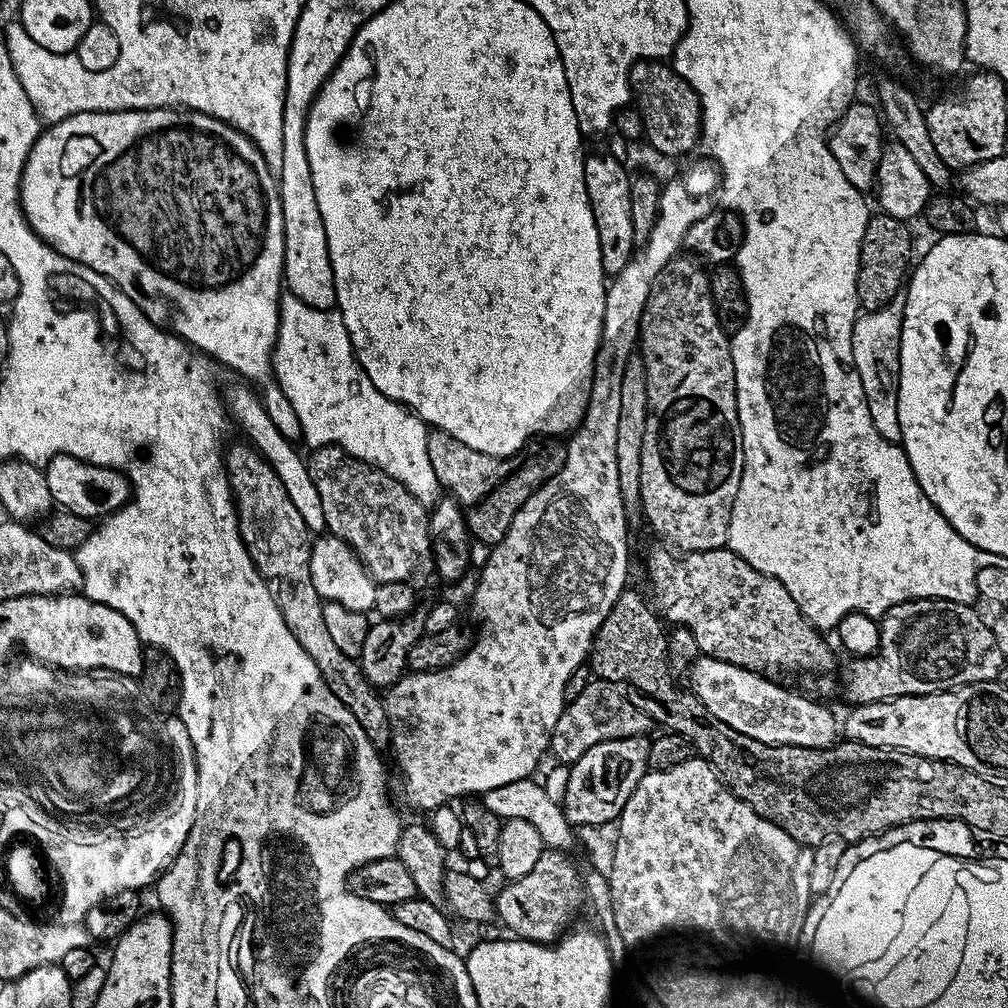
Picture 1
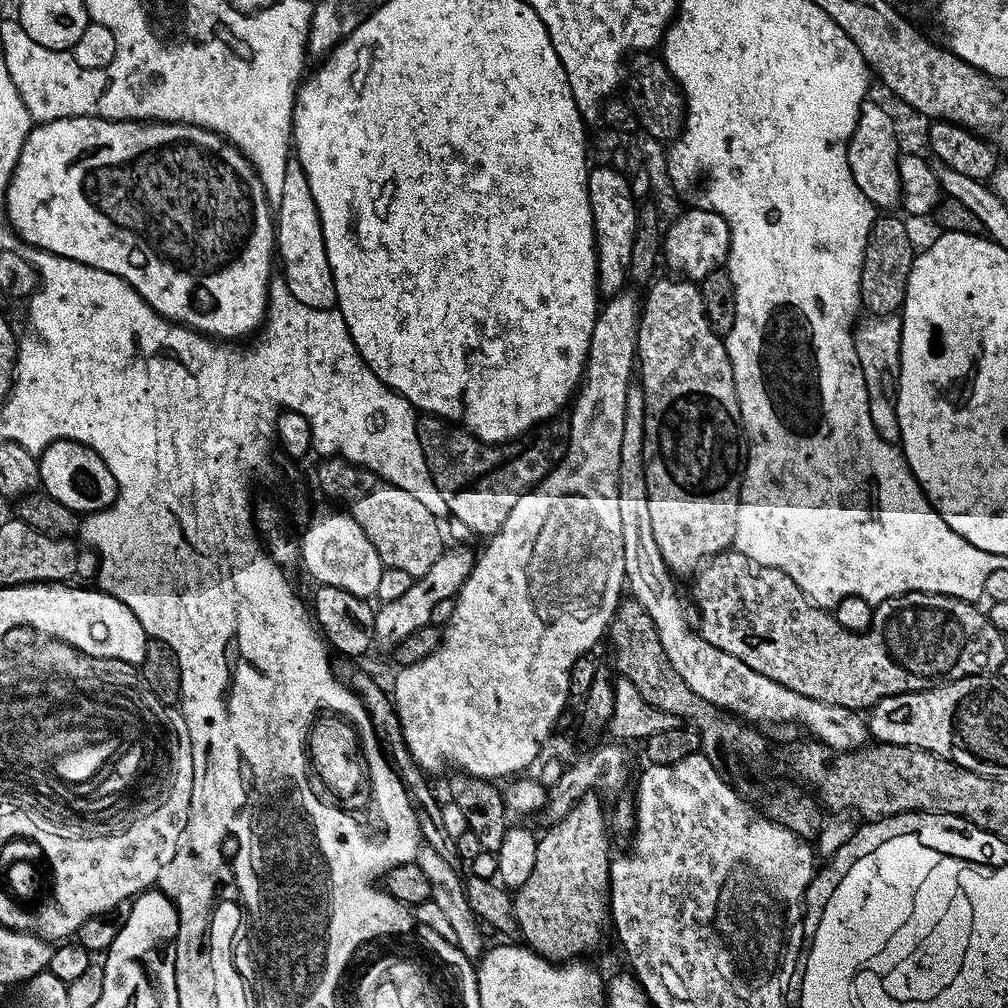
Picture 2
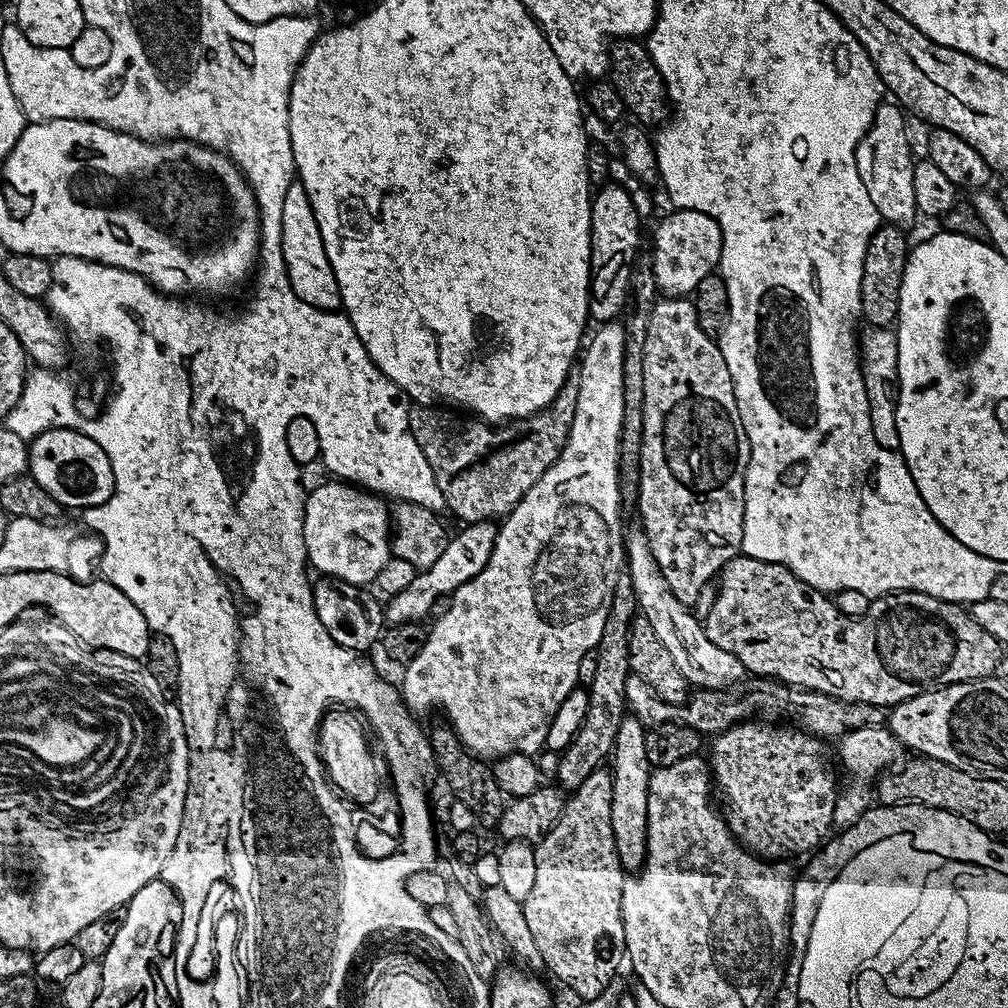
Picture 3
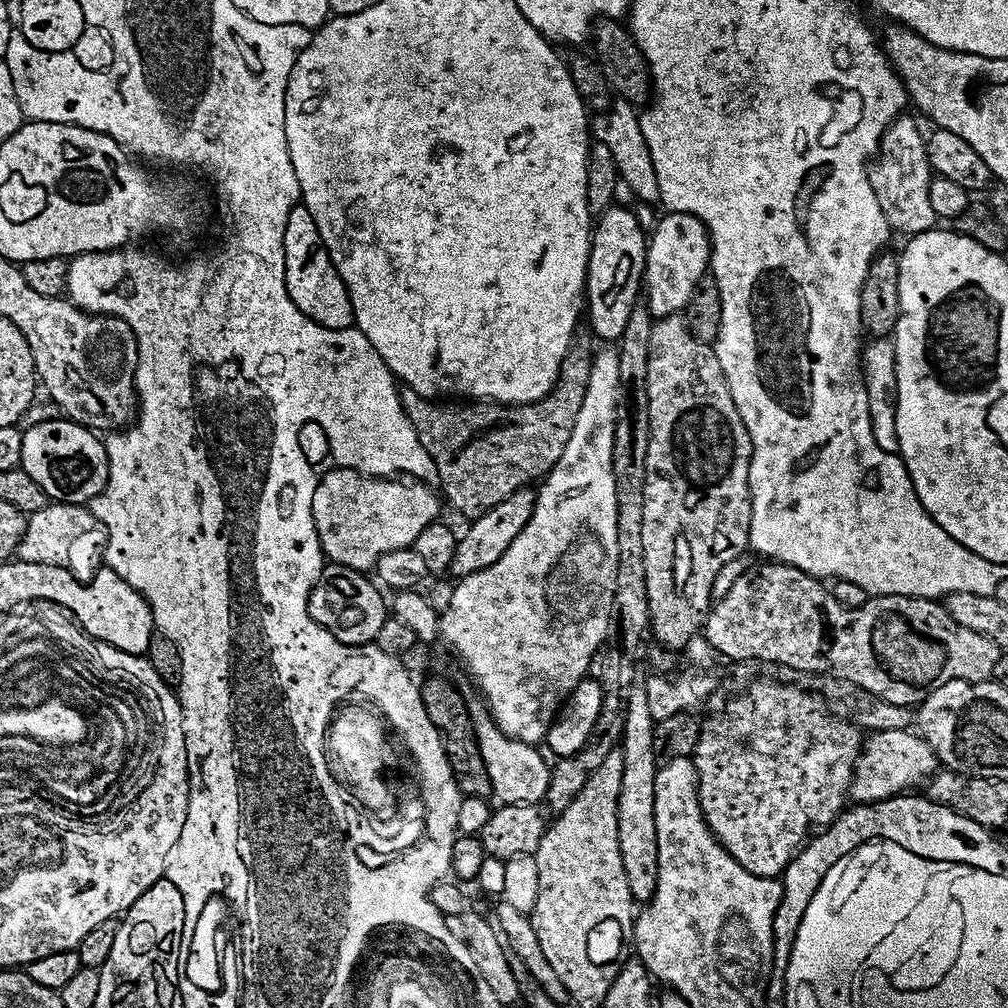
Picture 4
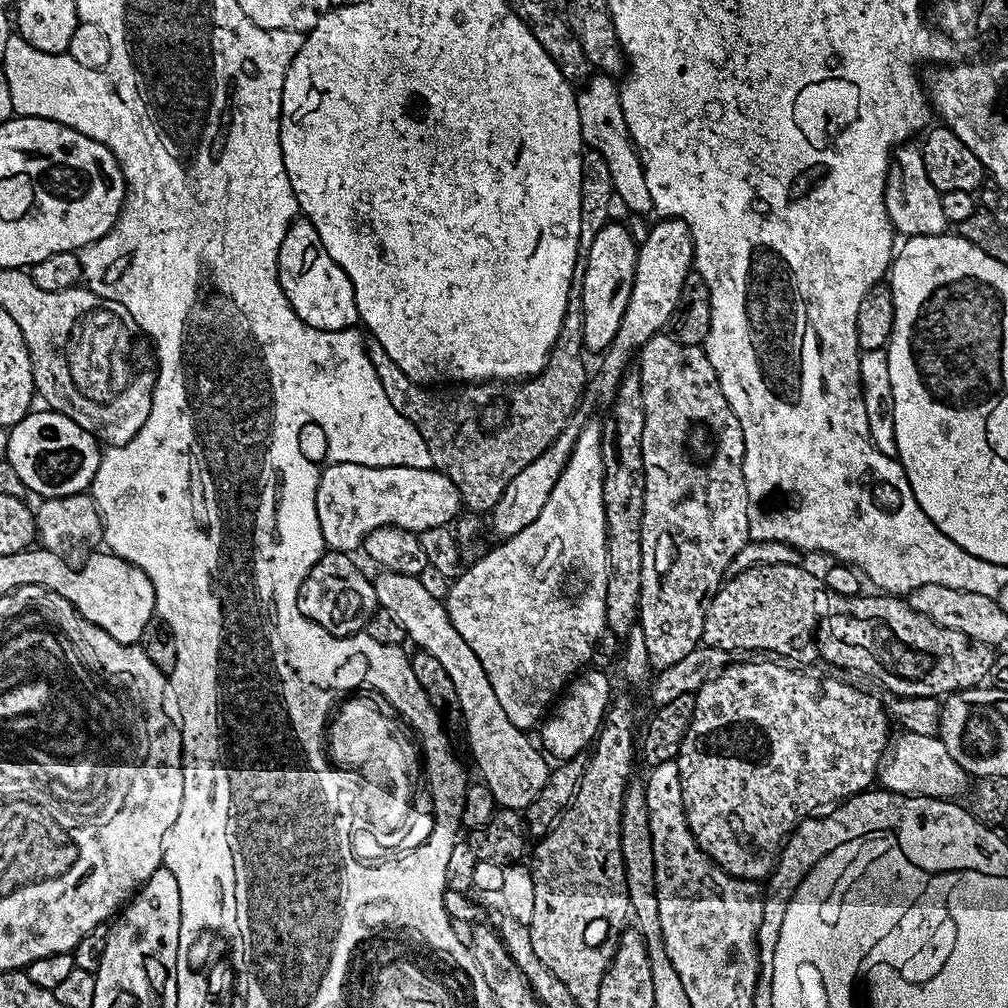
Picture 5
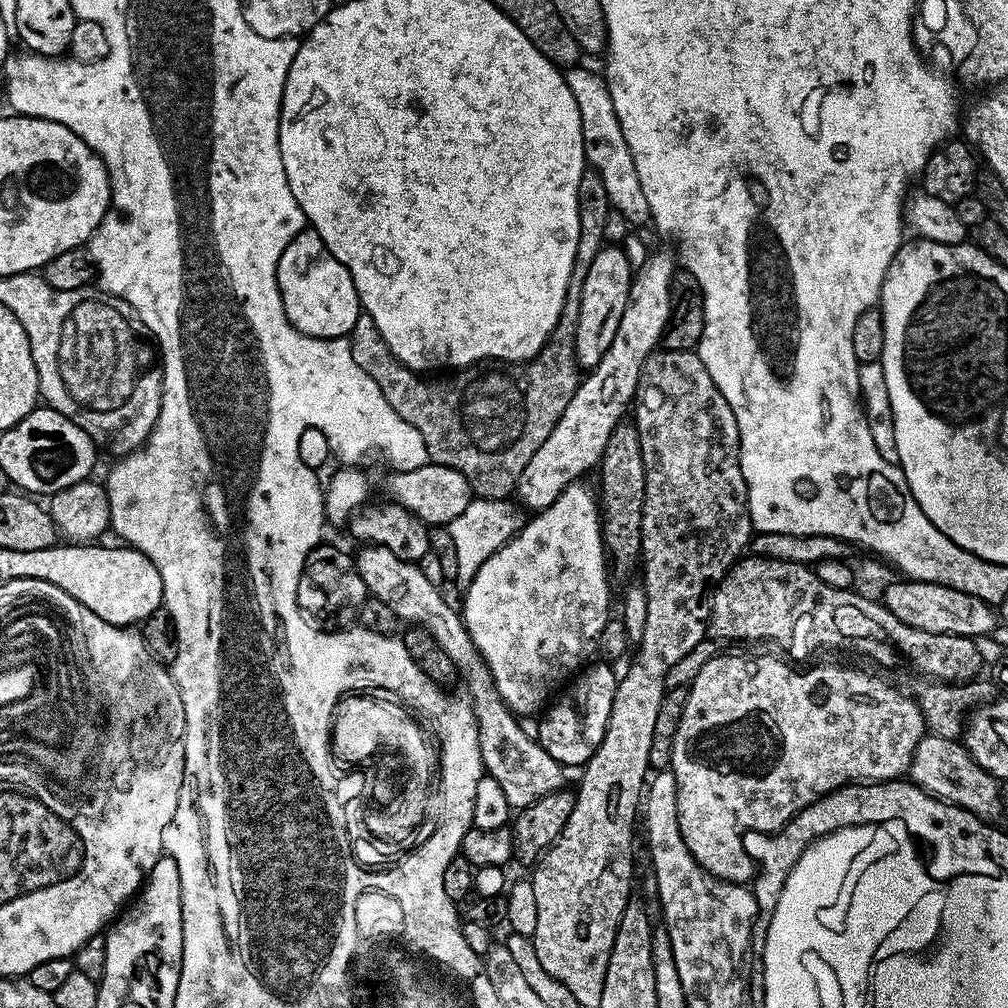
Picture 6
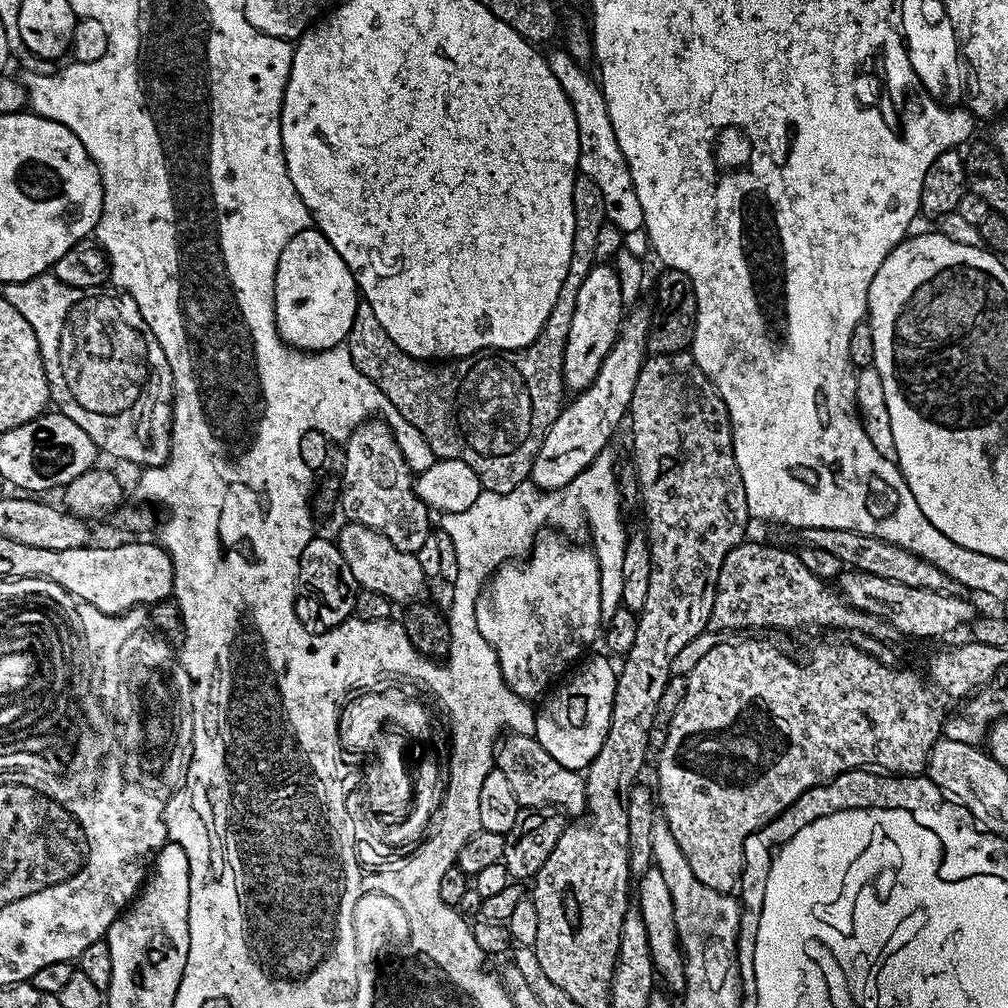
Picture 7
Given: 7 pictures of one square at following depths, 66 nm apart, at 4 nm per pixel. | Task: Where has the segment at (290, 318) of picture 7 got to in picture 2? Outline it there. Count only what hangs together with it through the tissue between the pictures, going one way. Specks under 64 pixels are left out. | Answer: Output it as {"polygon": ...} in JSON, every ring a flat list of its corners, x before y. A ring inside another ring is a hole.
{"polygon":[[289,159,286,166,286,179,282,190,282,202,275,205,274,223,276,226,276,247,278,249,278,260,284,263,282,275,285,282,290,286,290,294,298,298,311,308,336,308,336,287,330,270,330,262,326,258,326,242,322,234,322,222,318,214,318,206,314,202,314,194,310,194,310,182,306,182,306,174,302,170,300,161]]}

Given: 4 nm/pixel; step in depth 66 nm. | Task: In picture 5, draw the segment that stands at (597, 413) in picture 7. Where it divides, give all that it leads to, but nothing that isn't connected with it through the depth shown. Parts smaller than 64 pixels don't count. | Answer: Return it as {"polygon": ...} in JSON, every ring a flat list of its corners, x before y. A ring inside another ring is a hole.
{"polygon":[[671,218,657,219,657,224,653,223,649,227,649,237,646,242,642,242,636,249,636,269,634,270,634,290,630,290,630,302,626,302,626,314,622,314,622,326,618,326,618,334,614,334,614,342,610,342,608,351,603,353,600,364,600,373,593,375,590,380,590,396,596,400,601,400,604,406,611,405,616,396,616,387,620,384,628,364,633,363,634,357,643,348,644,344,652,336,665,331,664,323,671,321,676,314,676,307,680,301,680,291,686,282,686,278,693,271,694,246,692,245,692,235,690,226,686,222],[568,423,562,430,562,434,558,434,556,441,545,452,538,454,538,458,534,458,534,462,530,462,526,470,521,470,516,477,510,478,510,486,502,490,502,498,498,498,490,513,492,532,500,536,496,538,507,538,526,530,526,526,530,526,530,522,534,522,534,518,542,514,542,506,546,506,546,498,550,498,550,490,554,490,554,482,558,482,570,458,572,448,576,445,577,431,575,423]]}

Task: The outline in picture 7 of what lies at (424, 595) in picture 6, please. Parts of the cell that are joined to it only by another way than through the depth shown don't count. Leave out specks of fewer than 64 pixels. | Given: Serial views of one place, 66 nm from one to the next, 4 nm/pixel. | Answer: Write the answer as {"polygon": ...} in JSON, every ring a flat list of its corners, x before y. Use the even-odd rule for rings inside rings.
{"polygon":[[351,522,345,523,345,525,340,536,338,535,338,543,342,558,346,562,346,566,350,566,350,574,354,574,357,585,360,588,382,594,396,606,404,606,415,601,419,597,416,595,426,585,426,579,415,552,398,550,398,546,394,546,394,542,390,542,390,538,386,538,386,534,382,534,370,526],[505,735,494,753,494,764,498,771,506,774,510,790,514,790,514,798,518,798,521,809,550,807,558,808,572,818,585,815,588,803,585,777,575,768,554,762,535,736]]}

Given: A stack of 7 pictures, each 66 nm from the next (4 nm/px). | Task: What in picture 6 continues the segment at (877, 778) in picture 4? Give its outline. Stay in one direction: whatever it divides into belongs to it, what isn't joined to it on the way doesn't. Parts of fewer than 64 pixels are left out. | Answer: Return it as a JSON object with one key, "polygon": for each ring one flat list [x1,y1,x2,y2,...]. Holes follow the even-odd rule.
{"polygon":[[926,734,919,742,912,755,910,780,923,788,930,796,957,804,967,812,981,818,992,818,1000,812,1000,788,996,777,991,776,964,749,959,739,947,740,936,735]]}

